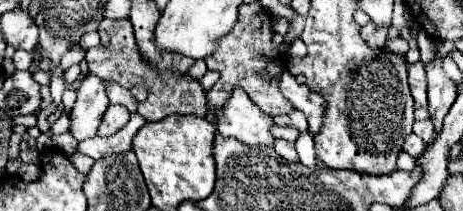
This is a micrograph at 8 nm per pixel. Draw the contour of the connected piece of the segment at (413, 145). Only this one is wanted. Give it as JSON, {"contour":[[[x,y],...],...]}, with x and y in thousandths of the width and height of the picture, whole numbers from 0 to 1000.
{"contour":[[[888,630],[888,640],[875,659],[875,678],[870,678],[870,716],[875,716],[875,725],[883,725],[888,744],[896,744],[896,754],[914,725],[914,706],[918,706],[918,697],[922,697],[922,687],[914,678],[914,659],[909,659],[909,649],[901,649],[896,630]]]}

